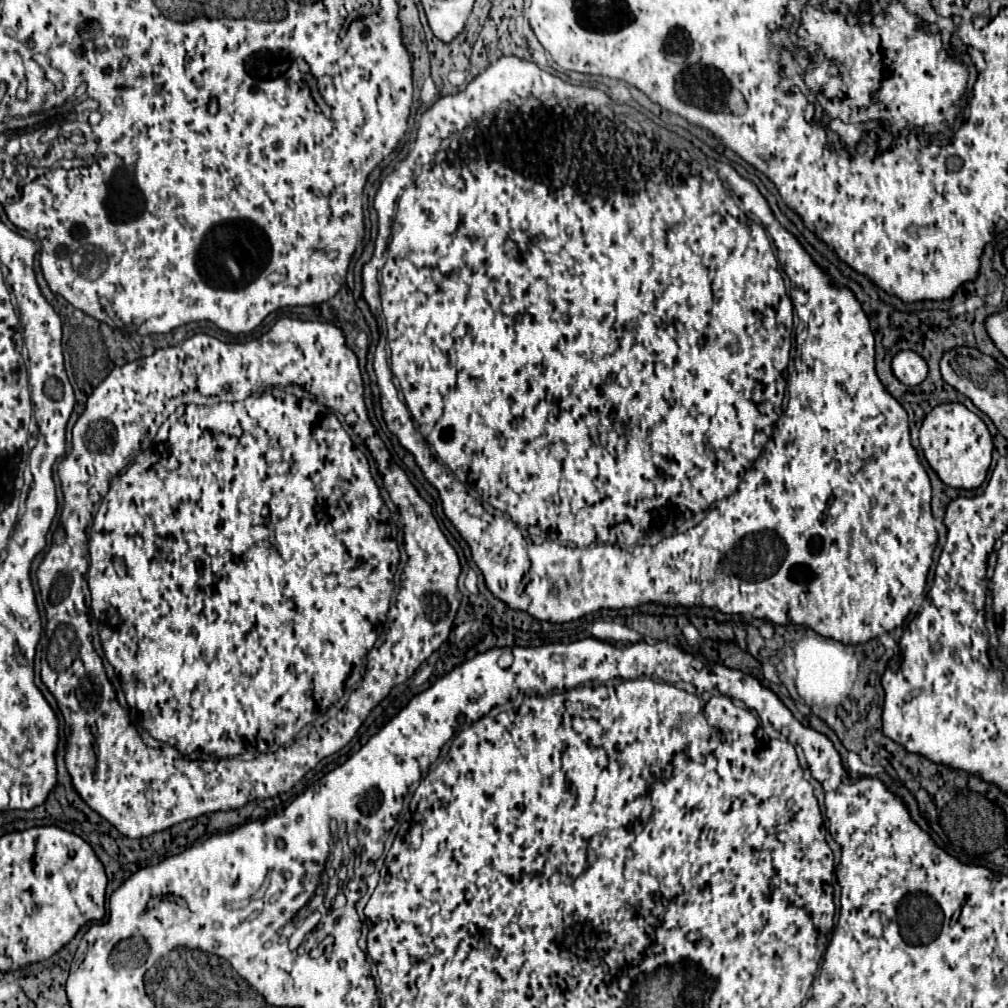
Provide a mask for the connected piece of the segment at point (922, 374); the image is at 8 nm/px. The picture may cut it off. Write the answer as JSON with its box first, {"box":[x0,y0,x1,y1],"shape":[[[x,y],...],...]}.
{"box":[892,351,926,385],"shape":[[[898,351],[892,357],[892,373],[904,385],[920,385],[926,379],[926,361],[914,351]]]}

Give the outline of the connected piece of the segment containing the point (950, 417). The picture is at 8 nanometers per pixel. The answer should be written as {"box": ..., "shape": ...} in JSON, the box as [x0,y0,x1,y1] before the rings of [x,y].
{"box":[919,403,994,489],"shape":[[[944,403],[934,407],[920,427],[919,446],[940,481],[956,489],[976,489],[984,483],[994,449],[986,423],[962,403]]]}

